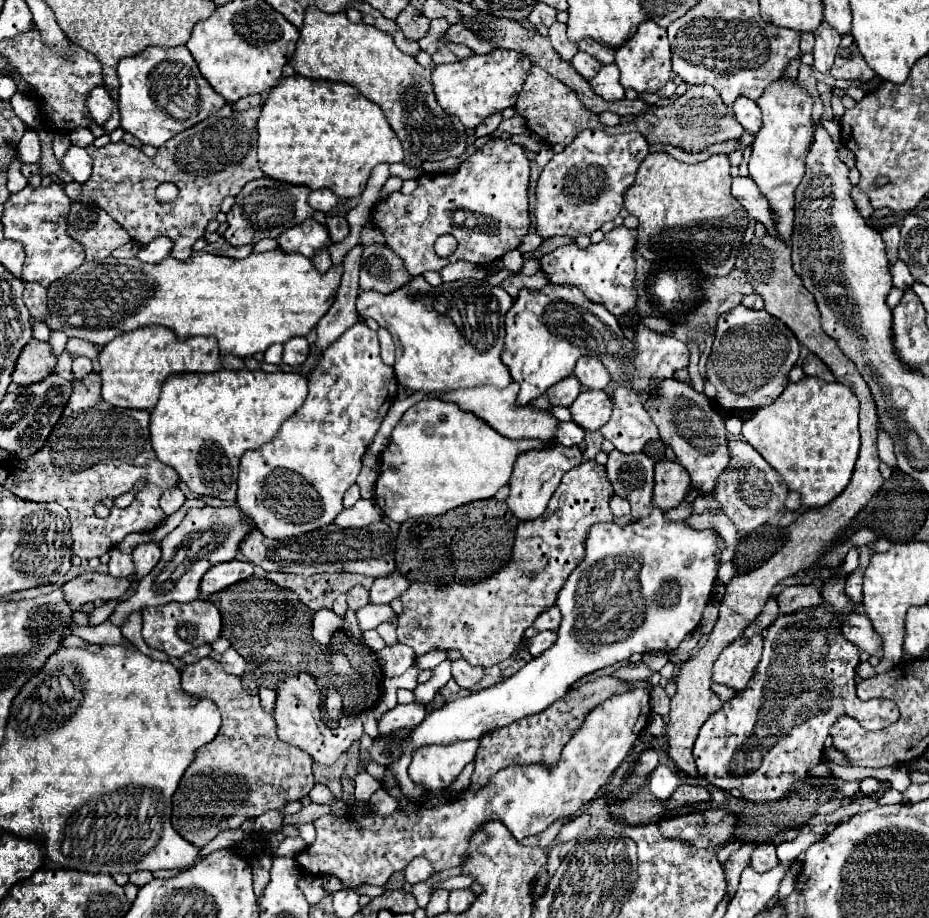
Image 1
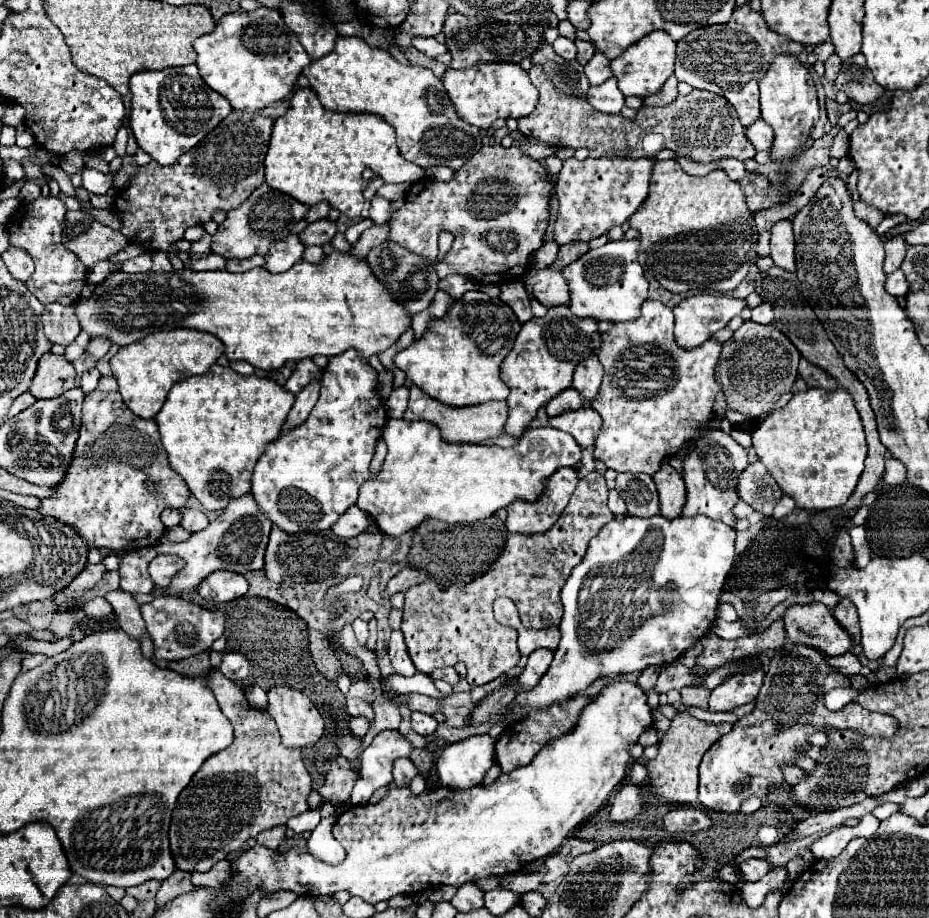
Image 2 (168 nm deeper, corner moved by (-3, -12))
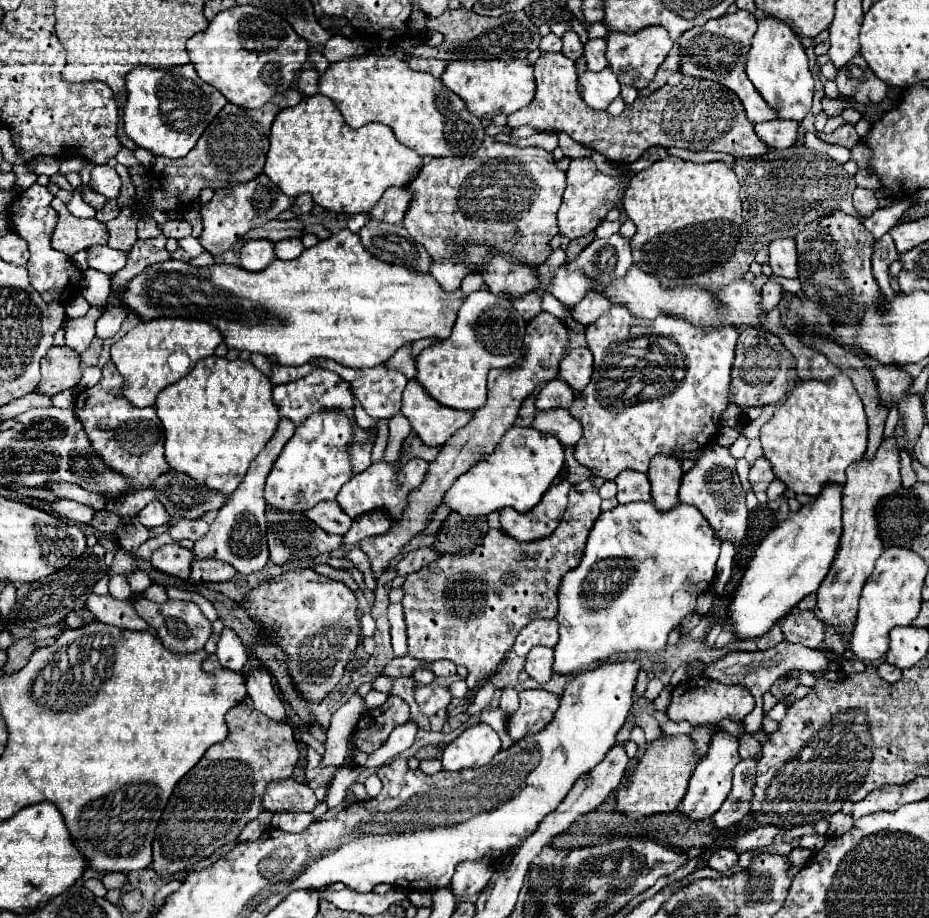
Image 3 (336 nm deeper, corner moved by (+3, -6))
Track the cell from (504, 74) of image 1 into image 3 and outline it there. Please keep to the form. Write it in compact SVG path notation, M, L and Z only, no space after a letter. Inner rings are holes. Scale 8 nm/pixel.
M454 60L442 74L442 84L458 94L476 118L512 114L528 106L534 98L534 70L528 60Z

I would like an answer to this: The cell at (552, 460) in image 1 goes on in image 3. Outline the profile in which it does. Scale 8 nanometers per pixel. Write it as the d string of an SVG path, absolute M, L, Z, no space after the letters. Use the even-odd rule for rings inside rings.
M558 478L530 512L522 514L516 512L514 508L502 508L500 510L502 530L520 542L532 542L540 540L540 536L544 538L552 534L552 530L558 526L566 510L568 490L570 482L566 478Z

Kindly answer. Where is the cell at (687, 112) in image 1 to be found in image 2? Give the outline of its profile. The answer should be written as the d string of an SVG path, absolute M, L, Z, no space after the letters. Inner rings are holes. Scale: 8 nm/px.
M530 68L530 80L540 92L540 100L536 110L518 120L518 130L528 138L544 140L556 148L588 148L590 156L626 156L626 158L652 158L663 148L674 150L678 154L690 156L696 162L708 164L726 156L734 156L738 160L748 160L756 156L756 148L746 140L744 126L734 112L734 106L724 100L724 96L716 96L706 90L692 90L686 96L678 96L664 108L642 106L638 114L628 120L622 114L602 114L590 108L584 96L568 96L560 92L552 80L544 74L542 68ZM658 134L664 134L660 140Z

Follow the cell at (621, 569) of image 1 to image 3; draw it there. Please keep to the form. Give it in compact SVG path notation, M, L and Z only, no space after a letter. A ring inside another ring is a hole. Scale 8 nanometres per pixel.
M636 502L636 504L618 504L614 510L610 512L602 512L598 516L598 520L594 522L590 534L588 534L588 542L586 542L586 550L582 556L580 566L572 568L560 582L558 588L558 614L556 620L560 624L560 640L556 644L556 654L554 654L554 672L568 676L574 670L582 670L588 668L590 662L598 662L598 660L606 660L614 654L626 654L626 656L658 656L664 648L666 648L666 640L668 634L680 626L680 622L696 612L696 602L698 602L698 594L702 590L708 590L714 576L716 576L716 560L720 554L720 538L716 536L716 530L710 526L710 522L700 514L700 510L696 506L688 506L688 504L678 504L668 512L658 512L654 508L652 502Z

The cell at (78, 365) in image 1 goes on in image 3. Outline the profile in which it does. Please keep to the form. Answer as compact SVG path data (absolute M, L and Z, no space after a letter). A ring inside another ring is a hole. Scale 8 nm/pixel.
M88 366L88 368L82 370L82 378L80 378L80 382L78 382L78 388L80 388L80 390L86 390L86 388L94 386L100 378L102 378L100 368L98 368L98 366Z

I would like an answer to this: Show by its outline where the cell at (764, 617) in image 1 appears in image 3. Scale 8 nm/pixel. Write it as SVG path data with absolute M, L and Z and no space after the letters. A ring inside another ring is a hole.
M776 622L764 636L758 638L758 650L766 650L766 648L772 648L776 646L778 642L782 642L784 636L782 636L782 630L780 630L780 624Z

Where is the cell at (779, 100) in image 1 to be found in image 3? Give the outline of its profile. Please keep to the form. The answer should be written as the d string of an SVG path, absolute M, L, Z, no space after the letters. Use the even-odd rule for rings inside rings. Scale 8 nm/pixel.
M768 16L766 20L758 20L758 32L752 40L752 48L746 62L746 74L760 96L768 102L770 108L776 110L778 120L794 120L802 122L812 106L814 80L808 70L808 58L804 54L804 46L798 42L796 34L788 24Z

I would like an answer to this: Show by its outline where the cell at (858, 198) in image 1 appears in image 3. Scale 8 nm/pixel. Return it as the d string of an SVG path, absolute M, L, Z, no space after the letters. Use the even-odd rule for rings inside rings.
M856 188L854 190L854 208L858 210L858 214L862 218L872 216L874 210L878 210L878 200L874 196L874 190L864 190L864 188Z

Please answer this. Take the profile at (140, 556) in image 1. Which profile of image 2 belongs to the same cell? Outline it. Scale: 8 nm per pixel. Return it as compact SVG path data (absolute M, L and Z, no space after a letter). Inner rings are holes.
M158 554L150 564L150 576L156 586L170 586L172 578L184 568L184 560L174 554Z

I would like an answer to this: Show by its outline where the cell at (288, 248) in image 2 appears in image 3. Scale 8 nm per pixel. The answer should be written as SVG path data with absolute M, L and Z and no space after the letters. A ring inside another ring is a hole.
M264 238L248 240L240 248L240 266L244 270L260 272L274 260L276 260L276 252L274 252L274 242L270 240L264 240Z

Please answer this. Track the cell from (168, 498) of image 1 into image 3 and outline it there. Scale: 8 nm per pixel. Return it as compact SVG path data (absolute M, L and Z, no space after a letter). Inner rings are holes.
M150 502L146 508L140 510L138 520L140 520L146 528L162 526L162 524L168 522L168 512L166 512L164 506L160 506L160 502Z

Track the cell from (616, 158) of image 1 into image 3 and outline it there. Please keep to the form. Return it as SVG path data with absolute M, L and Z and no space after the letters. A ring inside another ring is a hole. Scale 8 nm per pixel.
M574 158L570 160L570 166L566 170L566 190L562 198L562 206L558 210L558 228L560 234L574 240L580 236L590 234L612 208L622 206L622 198L634 178L632 172L620 172L618 176L606 176L596 170L594 162L590 158Z

